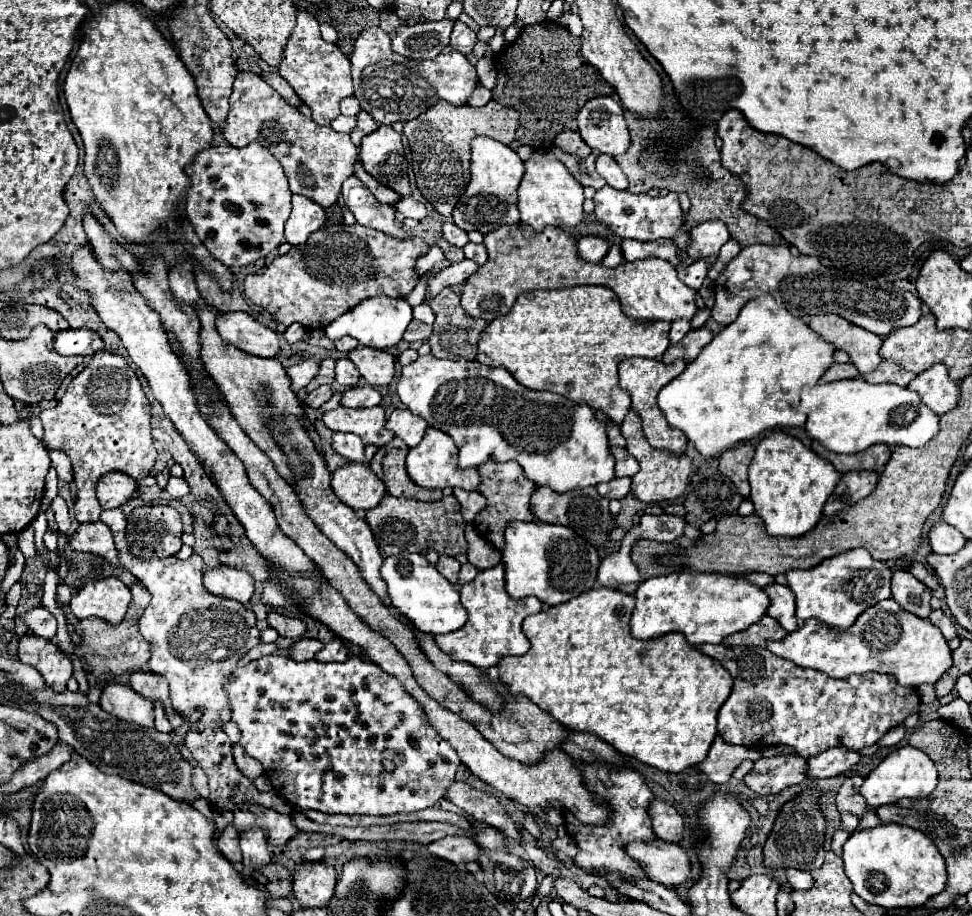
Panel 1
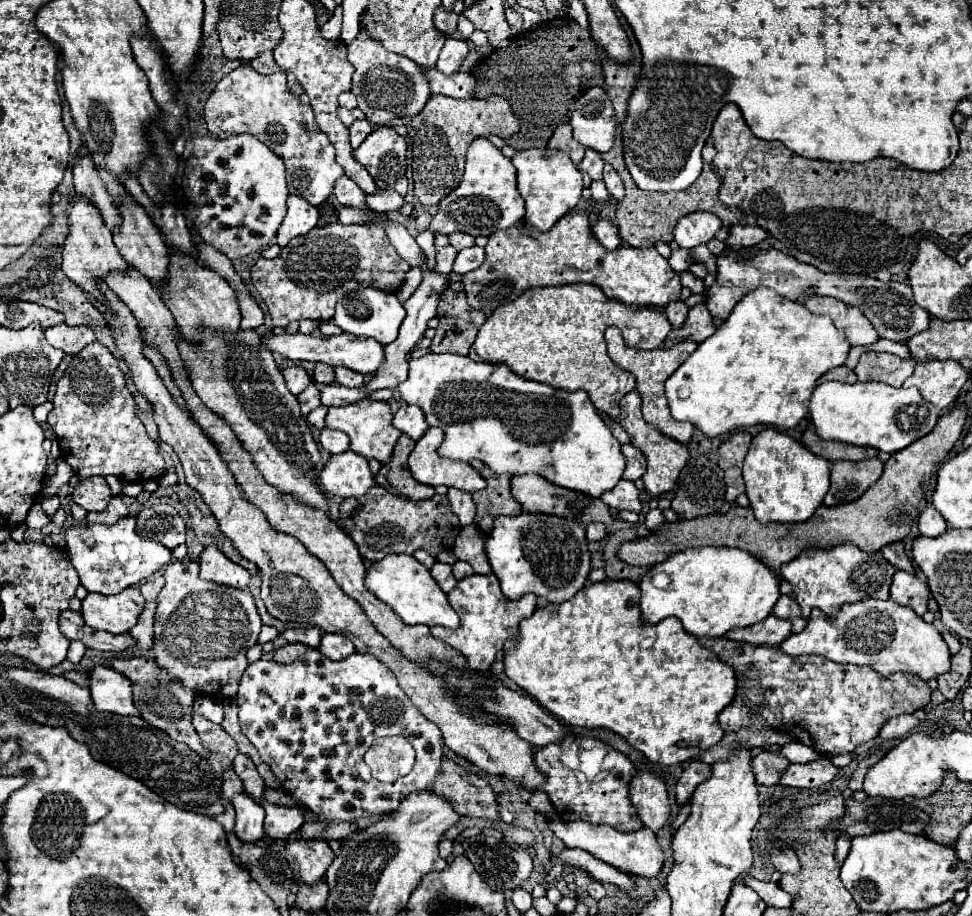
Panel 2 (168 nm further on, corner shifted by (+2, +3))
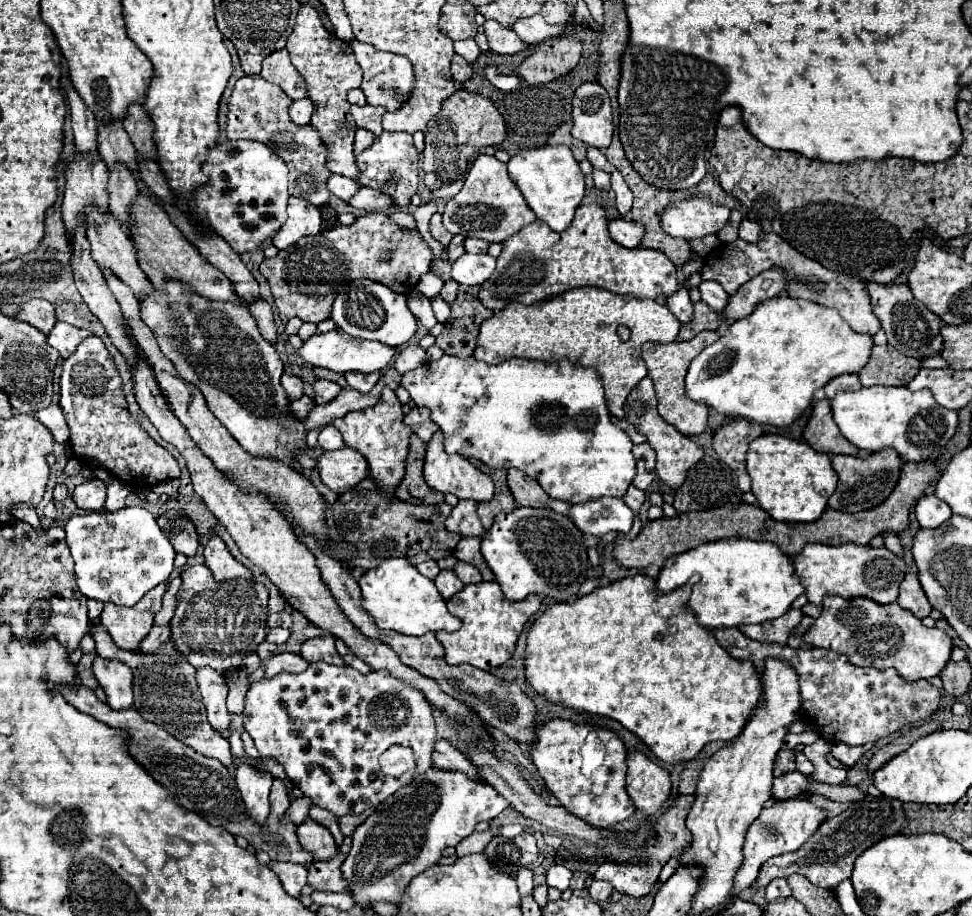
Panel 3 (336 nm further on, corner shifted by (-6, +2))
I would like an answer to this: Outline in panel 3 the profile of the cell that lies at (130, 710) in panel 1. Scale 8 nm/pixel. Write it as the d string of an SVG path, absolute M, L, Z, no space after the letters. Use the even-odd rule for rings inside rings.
M95 656L93 674L101 688L107 694L107 704L111 708L129 708L133 706L133 676L131 668L119 660L105 660Z

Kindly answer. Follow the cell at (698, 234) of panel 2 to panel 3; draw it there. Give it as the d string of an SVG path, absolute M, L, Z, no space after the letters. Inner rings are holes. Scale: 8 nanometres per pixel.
M689 196L667 204L661 212L661 226L669 236L685 240L717 234L729 220L731 208L713 204L707 196Z

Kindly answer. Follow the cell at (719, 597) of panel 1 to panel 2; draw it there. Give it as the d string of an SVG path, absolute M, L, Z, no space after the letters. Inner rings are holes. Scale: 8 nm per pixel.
M703 547L703 549L687 549L683 553L673 553L665 563L655 565L639 583L641 587L641 619L647 625L657 625L663 617L679 617L685 631L695 637L723 637L727 631L753 625L763 621L773 605L779 599L779 575L767 569L761 561L757 561L751 553L739 549L723 549L723 547ZM657 571L665 571L669 575L669 585L659 589L651 583L651 575Z

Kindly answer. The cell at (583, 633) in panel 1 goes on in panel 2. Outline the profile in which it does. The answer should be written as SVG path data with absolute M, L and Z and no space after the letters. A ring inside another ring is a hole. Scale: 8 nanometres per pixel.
M601 581L601 583L591 583L587 587L583 587L579 593L575 593L575 597L571 597L569 601L563 603L555 603L555 605L545 605L541 609L537 609L529 619L523 619L519 623L519 639L517 641L507 641L505 643L505 673L509 679L513 679L523 691L527 691L543 709L547 709L551 715L563 719L569 725L579 725L579 727L589 727L589 729L609 729L617 735L621 735L631 747L635 747L637 751L641 751L651 763L657 765L679 765L685 763L693 757L697 757L699 753L703 753L705 749L709 749L711 745L719 743L719 739L723 737L723 731L719 727L717 715L721 713L723 707L727 707L733 697L735 697L735 673L729 665L721 663L717 659L717 655L711 649L705 649L697 643L697 639L693 635L689 635L681 621L675 617L667 617L657 625L645 625L641 621L641 611L639 611L639 587L631 581Z

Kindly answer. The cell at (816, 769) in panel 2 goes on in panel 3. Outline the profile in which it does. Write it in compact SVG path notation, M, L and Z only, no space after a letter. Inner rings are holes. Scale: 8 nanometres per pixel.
M791 772L791 774L783 774L779 778L773 780L773 788L771 788L771 796L775 800L787 800L787 798L795 798L801 796L803 792L807 792L807 778L801 772Z

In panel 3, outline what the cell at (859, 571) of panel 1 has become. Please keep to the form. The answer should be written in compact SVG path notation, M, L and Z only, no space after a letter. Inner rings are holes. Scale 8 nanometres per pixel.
M807 544L801 554L793 558L795 574L805 586L809 602L821 606L825 596L857 598L865 596L879 604L891 604L899 596L899 584L905 578L905 562L887 548L871 548L857 544L827 546L827 544Z

